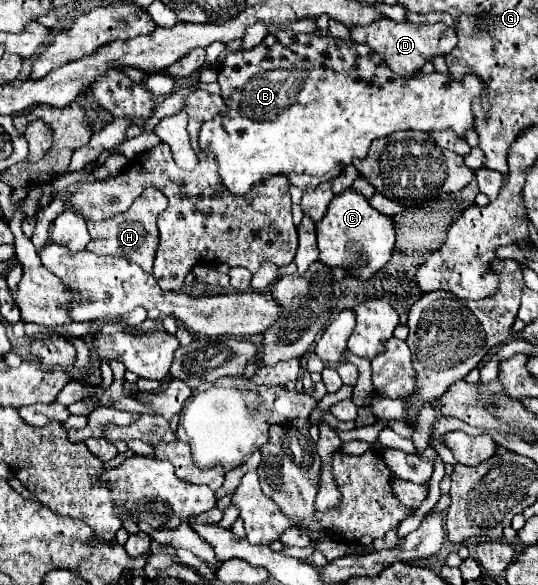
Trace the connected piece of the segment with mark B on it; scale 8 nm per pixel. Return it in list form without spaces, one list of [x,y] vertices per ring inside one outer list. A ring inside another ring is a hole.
[[[275,30],[271,34],[265,36],[265,40],[255,46],[253,50],[245,52],[229,52],[223,60],[223,68],[221,68],[221,96],[227,104],[227,114],[225,116],[215,116],[211,122],[205,122],[201,126],[201,134],[199,134],[199,144],[203,150],[215,154],[217,162],[219,162],[219,176],[223,180],[223,184],[233,192],[233,194],[245,194],[255,182],[261,182],[265,178],[271,178],[275,174],[283,174],[287,176],[289,184],[295,184],[301,190],[313,190],[317,184],[321,182],[329,182],[333,178],[339,176],[339,172],[351,164],[351,158],[365,158],[367,150],[371,146],[371,142],[375,138],[383,138],[389,136],[397,130],[423,130],[423,132],[435,132],[435,130],[453,130],[457,136],[465,136],[467,130],[475,128],[475,118],[473,118],[473,102],[481,100],[483,110],[487,112],[491,108],[489,104],[489,94],[487,94],[487,84],[475,76],[473,72],[465,74],[461,80],[455,80],[449,74],[439,74],[439,72],[431,72],[431,74],[423,74],[423,72],[415,72],[413,76],[399,76],[395,74],[387,62],[383,60],[383,56],[379,56],[377,52],[373,52],[369,48],[369,44],[347,44],[343,40],[333,38],[329,32],[325,30],[317,30],[317,32],[309,32],[309,34],[295,34],[293,30]]]

